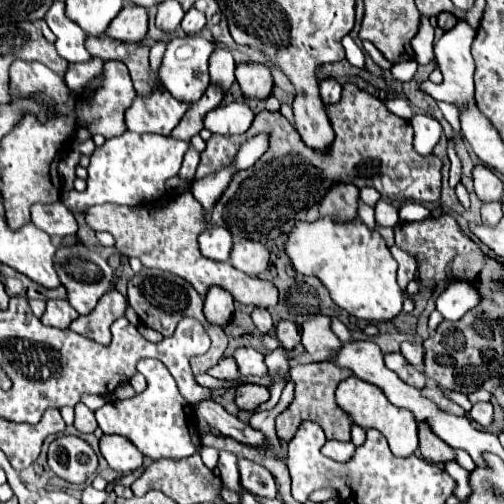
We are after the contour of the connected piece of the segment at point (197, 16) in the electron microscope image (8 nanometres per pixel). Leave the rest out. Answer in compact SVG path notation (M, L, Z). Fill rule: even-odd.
M190 8L182 20L182 30L186 34L200 34L200 30L206 26L206 16L198 12L196 8Z

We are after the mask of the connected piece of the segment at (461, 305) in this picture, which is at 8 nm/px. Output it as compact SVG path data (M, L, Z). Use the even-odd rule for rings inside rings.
M452 284L446 288L438 300L436 300L436 310L446 318L446 320L458 320L462 318L470 308L478 304L478 294L472 290L470 284Z

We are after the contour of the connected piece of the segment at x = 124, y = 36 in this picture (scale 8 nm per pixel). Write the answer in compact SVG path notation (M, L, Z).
M126 6L106 28L110 38L122 42L142 42L148 34L148 12L142 6Z

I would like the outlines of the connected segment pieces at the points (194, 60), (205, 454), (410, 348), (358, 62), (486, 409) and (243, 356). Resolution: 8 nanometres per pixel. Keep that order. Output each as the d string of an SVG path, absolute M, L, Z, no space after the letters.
M176 36L168 42L166 54L158 72L160 82L166 86L166 90L186 102L196 102L208 88L208 58L216 50L216 42L206 40L202 36Z
M202 448L200 450L200 456L202 456L202 462L210 468L210 470L214 470L216 468L216 462L218 462L218 450L216 448Z
M402 342L400 346L400 352L402 356L418 370L422 370L422 360L424 360L424 348L422 346L416 346L412 342Z
M349 34L342 38L342 45L345 50L345 57L350 64L362 70L366 70L365 58L358 58L359 56L364 56L364 52Z
M478 402L472 406L472 410L468 412L468 416L472 416L480 426L488 428L494 422L494 412L492 412L492 404L490 402Z
M238 348L234 352L242 376L266 376L268 368L264 362L264 354L254 348Z

